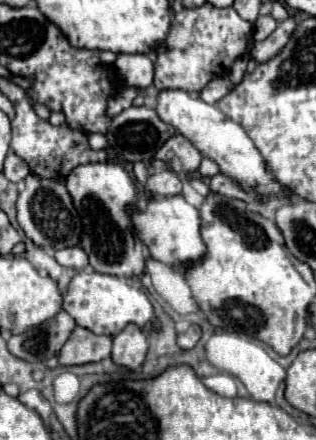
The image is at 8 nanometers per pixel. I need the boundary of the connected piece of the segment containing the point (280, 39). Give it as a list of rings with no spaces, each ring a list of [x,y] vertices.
[[[287,18],[287,20],[283,20],[265,40],[261,40],[261,42],[253,42],[253,58],[257,60],[257,62],[265,62],[265,60],[269,60],[269,56],[275,56],[285,44],[287,44],[287,40],[289,40],[289,36],[293,34],[293,28],[295,28],[297,24],[295,24],[295,20],[293,18]]]

